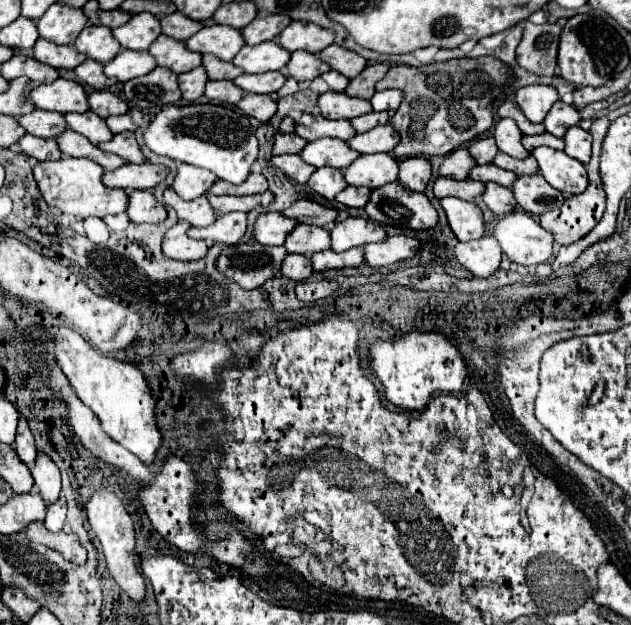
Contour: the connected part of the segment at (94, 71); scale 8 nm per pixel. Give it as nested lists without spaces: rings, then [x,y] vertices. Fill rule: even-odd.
[[[85,60],[83,64],[79,64],[75,70],[75,76],[79,78],[79,82],[89,84],[93,90],[107,90],[109,88],[109,80],[103,74],[103,64],[95,62],[95,60]]]

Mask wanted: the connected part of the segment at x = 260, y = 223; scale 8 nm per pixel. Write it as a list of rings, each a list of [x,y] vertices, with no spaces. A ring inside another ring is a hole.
[[[267,212],[261,214],[253,226],[253,238],[263,246],[281,246],[285,242],[285,236],[297,226],[297,222],[291,218],[285,218],[279,212]]]

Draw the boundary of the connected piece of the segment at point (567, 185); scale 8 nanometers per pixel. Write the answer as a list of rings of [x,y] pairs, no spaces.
[[[547,146],[535,148],[531,154],[539,162],[539,172],[543,174],[549,186],[557,188],[567,196],[581,194],[587,188],[585,166],[575,158],[569,158],[565,152]]]

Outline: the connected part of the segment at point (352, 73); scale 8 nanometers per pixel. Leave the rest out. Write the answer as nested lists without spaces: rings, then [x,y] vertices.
[[[337,44],[327,46],[327,48],[321,50],[317,56],[319,56],[323,62],[327,62],[333,70],[341,72],[341,74],[347,76],[347,78],[355,78],[355,76],[367,66],[367,60],[365,60],[365,58],[361,58],[359,54],[355,54],[355,52],[351,52],[351,50],[345,50],[345,48],[337,46]]]

